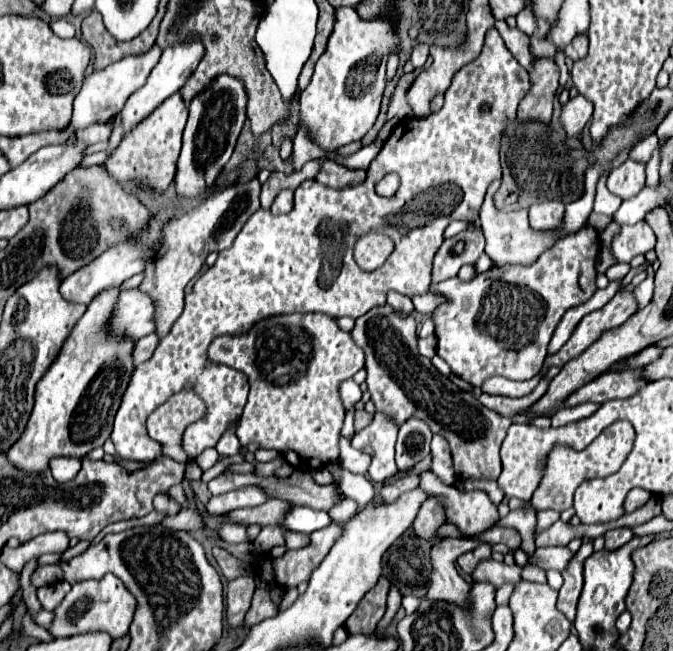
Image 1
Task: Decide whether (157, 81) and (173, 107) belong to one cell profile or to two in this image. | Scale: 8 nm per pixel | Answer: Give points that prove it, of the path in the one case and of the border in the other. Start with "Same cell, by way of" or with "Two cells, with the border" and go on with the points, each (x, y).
Two cells, with the border (125, 135), (134, 130), (142, 120), (150, 116), (172, 94), (179, 93)

